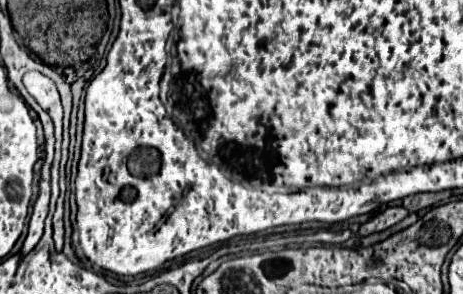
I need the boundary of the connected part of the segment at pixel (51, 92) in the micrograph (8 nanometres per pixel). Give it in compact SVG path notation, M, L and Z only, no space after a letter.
M39 71L25 73L23 83L25 83L25 89L29 91L29 95L41 105L41 109L45 109L51 115L51 119L55 123L55 139L57 139L57 111L63 111L63 107L61 107L55 83L49 77L41 75Z

